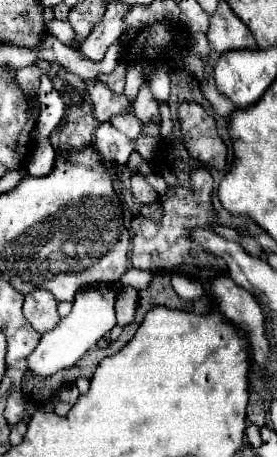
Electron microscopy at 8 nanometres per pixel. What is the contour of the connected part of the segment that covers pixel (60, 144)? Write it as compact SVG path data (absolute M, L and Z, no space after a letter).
M83 102L81 106L73 104L71 108L67 108L65 120L67 126L61 132L51 132L51 142L55 150L71 152L77 150L73 142L91 142L97 128L97 120L93 118L93 110L87 102Z

